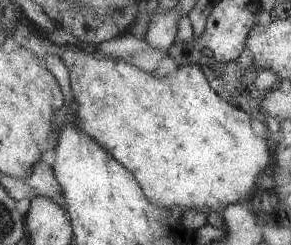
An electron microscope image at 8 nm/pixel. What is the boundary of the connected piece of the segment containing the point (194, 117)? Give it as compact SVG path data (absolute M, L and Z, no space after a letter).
M74 46L61 47L59 58L69 72L69 86L74 98L75 110L70 113L73 121L133 173L141 191L154 204L220 214L224 207L240 202L240 198L252 190L256 176L271 157L266 140L262 146L262 138L252 132L252 118L248 114L228 106L212 92L198 65L182 65L174 76L154 78L151 72L144 72L119 59L102 59Z

